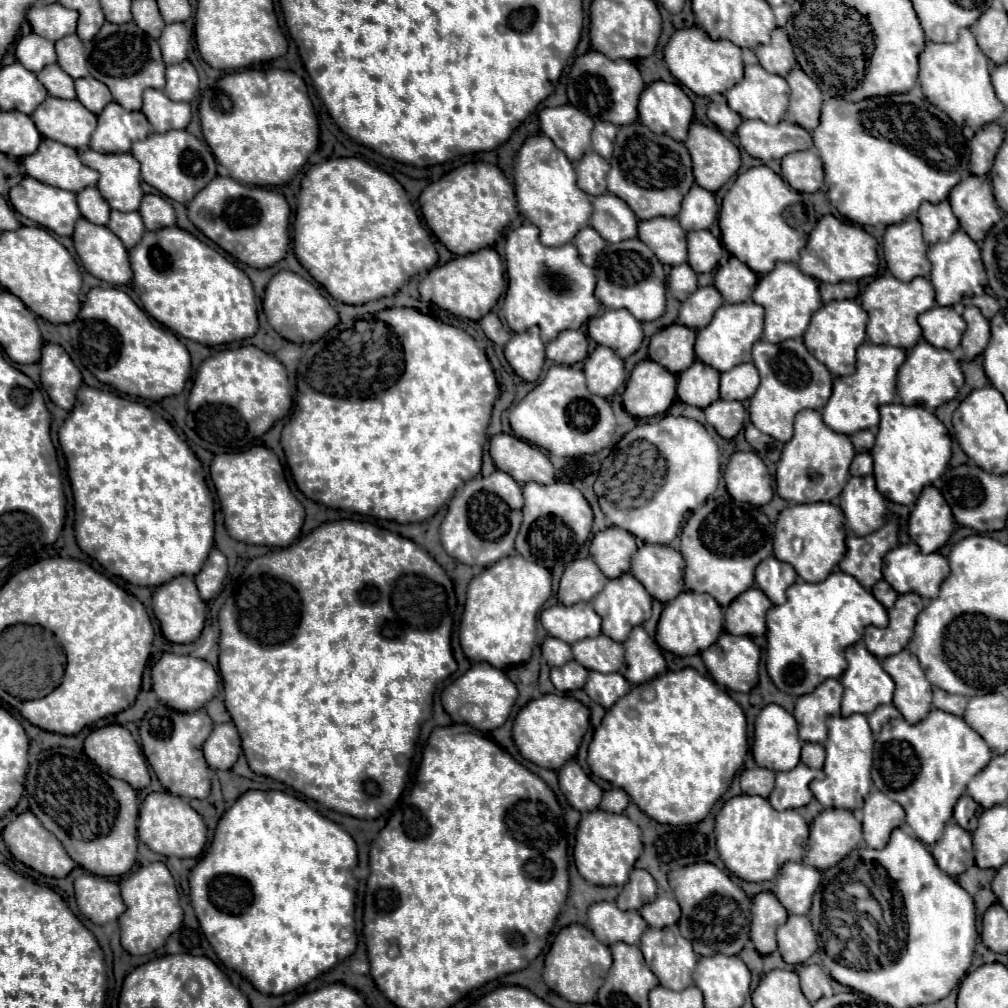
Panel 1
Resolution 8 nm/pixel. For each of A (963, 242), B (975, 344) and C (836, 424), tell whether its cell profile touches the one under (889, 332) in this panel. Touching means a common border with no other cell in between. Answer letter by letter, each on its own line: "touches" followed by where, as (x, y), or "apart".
A: touches (933, 290)
B: apart
C: touches (886, 343)

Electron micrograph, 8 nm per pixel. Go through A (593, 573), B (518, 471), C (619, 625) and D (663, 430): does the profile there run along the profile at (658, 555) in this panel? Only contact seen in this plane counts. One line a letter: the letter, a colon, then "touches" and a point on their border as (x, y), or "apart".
A: apart
B: apart
C: touches (641, 583)
D: touches (656, 543)

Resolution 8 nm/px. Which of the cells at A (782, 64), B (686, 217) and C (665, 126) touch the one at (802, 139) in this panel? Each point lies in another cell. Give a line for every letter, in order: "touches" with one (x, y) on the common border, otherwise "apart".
A: apart
B: apart
C: apart

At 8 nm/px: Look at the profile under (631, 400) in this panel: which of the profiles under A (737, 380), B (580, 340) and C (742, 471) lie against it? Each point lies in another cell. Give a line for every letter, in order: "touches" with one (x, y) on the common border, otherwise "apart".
A: apart
B: apart
C: apart

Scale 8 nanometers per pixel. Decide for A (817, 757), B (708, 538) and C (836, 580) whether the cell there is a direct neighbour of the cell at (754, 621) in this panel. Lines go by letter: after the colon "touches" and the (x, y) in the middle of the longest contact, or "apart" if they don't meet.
A: apart
B: touches (739, 595)
C: touches (765, 619)

